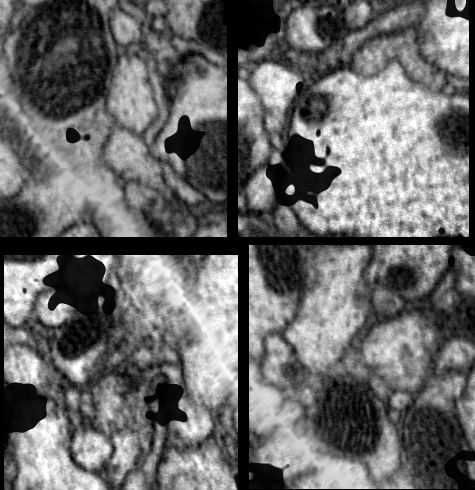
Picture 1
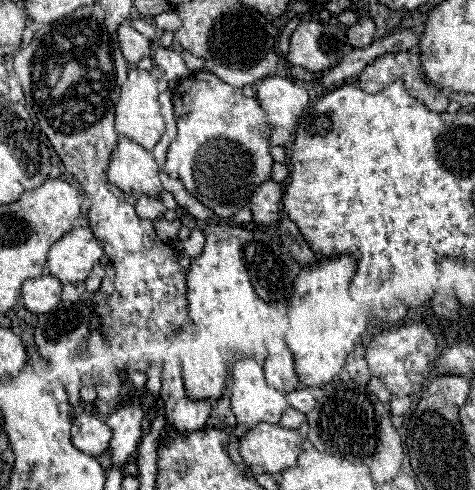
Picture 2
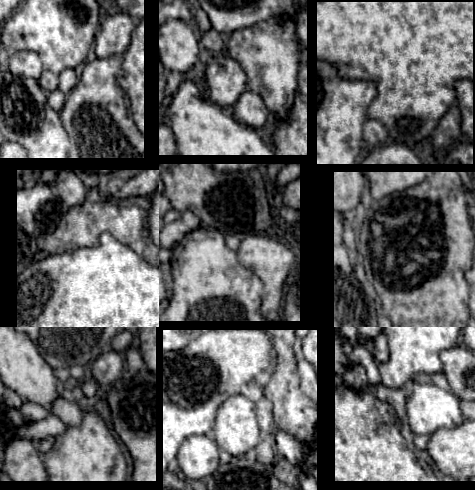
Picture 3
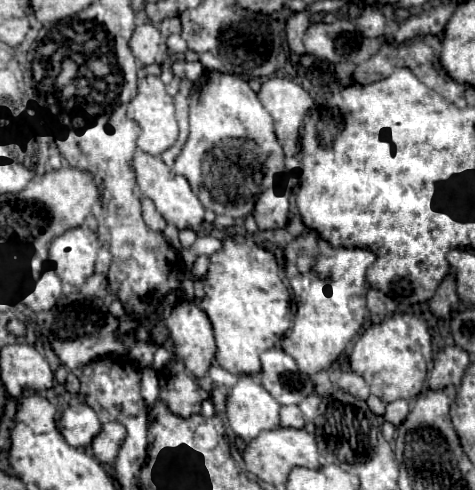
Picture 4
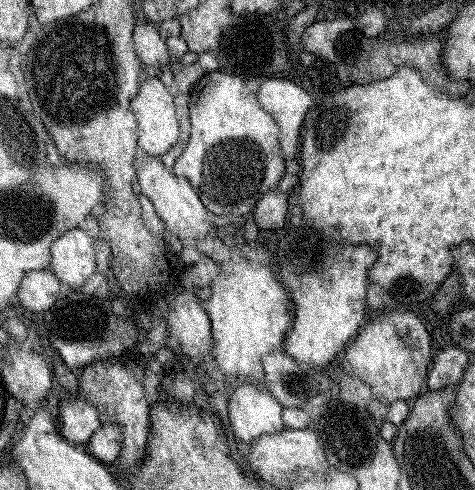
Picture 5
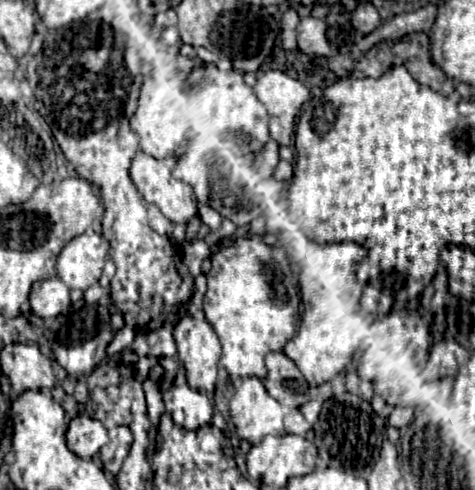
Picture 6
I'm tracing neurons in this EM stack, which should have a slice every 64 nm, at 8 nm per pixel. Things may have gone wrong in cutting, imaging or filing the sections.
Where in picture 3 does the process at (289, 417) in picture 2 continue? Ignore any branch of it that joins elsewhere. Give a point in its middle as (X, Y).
(472, 410)

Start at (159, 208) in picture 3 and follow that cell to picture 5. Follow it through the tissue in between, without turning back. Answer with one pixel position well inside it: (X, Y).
(177, 46)

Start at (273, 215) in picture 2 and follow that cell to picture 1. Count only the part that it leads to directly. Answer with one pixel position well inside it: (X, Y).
(261, 191)

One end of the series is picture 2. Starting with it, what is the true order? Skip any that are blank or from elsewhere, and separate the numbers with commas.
2, 1, 6, 4, 5, 3

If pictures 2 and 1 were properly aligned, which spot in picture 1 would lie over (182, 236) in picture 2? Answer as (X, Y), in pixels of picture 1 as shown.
(172, 219)

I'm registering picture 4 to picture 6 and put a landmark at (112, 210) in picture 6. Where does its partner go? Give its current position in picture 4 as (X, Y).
(107, 203)

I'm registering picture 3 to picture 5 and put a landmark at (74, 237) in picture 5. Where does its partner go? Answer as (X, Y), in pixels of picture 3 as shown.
(236, 403)

